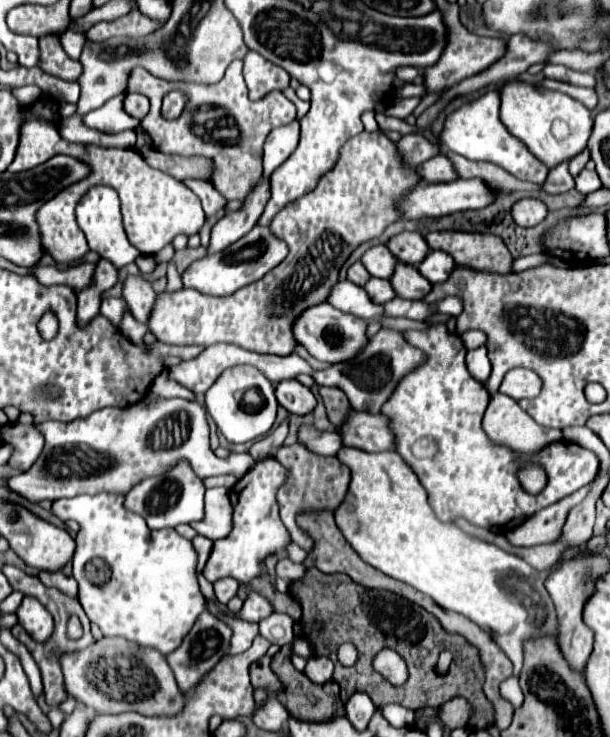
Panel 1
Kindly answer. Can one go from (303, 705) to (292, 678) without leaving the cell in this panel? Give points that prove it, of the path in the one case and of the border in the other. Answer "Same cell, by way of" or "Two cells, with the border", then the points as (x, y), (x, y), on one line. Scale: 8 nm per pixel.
Same cell, by way of (296, 691)

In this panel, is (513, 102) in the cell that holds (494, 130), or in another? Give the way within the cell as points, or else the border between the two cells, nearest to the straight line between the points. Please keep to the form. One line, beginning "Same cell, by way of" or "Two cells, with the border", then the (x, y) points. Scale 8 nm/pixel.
Two cells, with the border (498, 87), (501, 97), (500, 119), (504, 127), (528, 148), (529, 154), (532, 154), (533, 158), (541, 161), (549, 170)

